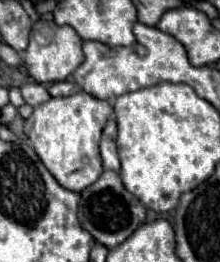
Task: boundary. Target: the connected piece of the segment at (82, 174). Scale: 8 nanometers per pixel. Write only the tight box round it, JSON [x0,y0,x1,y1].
[24,91,112,193]

